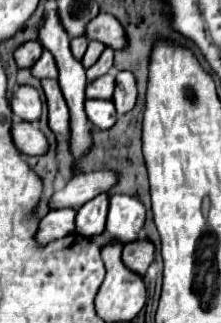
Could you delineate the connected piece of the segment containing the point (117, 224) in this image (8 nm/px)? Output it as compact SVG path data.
M112 195L106 219L106 231L120 243L136 241L144 227L146 209L130 195Z

